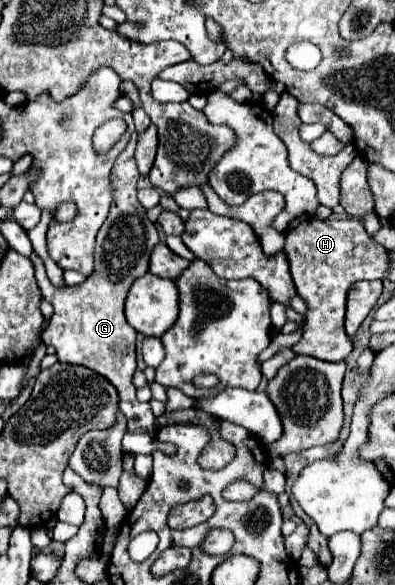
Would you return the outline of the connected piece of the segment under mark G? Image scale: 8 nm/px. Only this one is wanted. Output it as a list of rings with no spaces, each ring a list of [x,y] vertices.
[[[134,132],[112,168],[110,179],[114,187],[114,201],[96,237],[94,273],[82,285],[54,289],[46,277],[44,261],[36,251],[32,251],[30,261],[34,263],[42,297],[54,307],[54,315],[42,333],[44,345],[52,345],[56,349],[59,362],[88,367],[106,377],[118,389],[118,409],[128,419],[128,433],[154,433],[156,417],[150,409],[150,403],[140,403],[136,399],[136,387],[132,385],[132,373],[136,371],[136,329],[128,325],[124,317],[126,293],[132,281],[148,271],[152,247],[160,241],[156,225],[146,219],[144,207],[137,199],[137,182],[140,178],[134,159],[137,140],[138,133]]]

